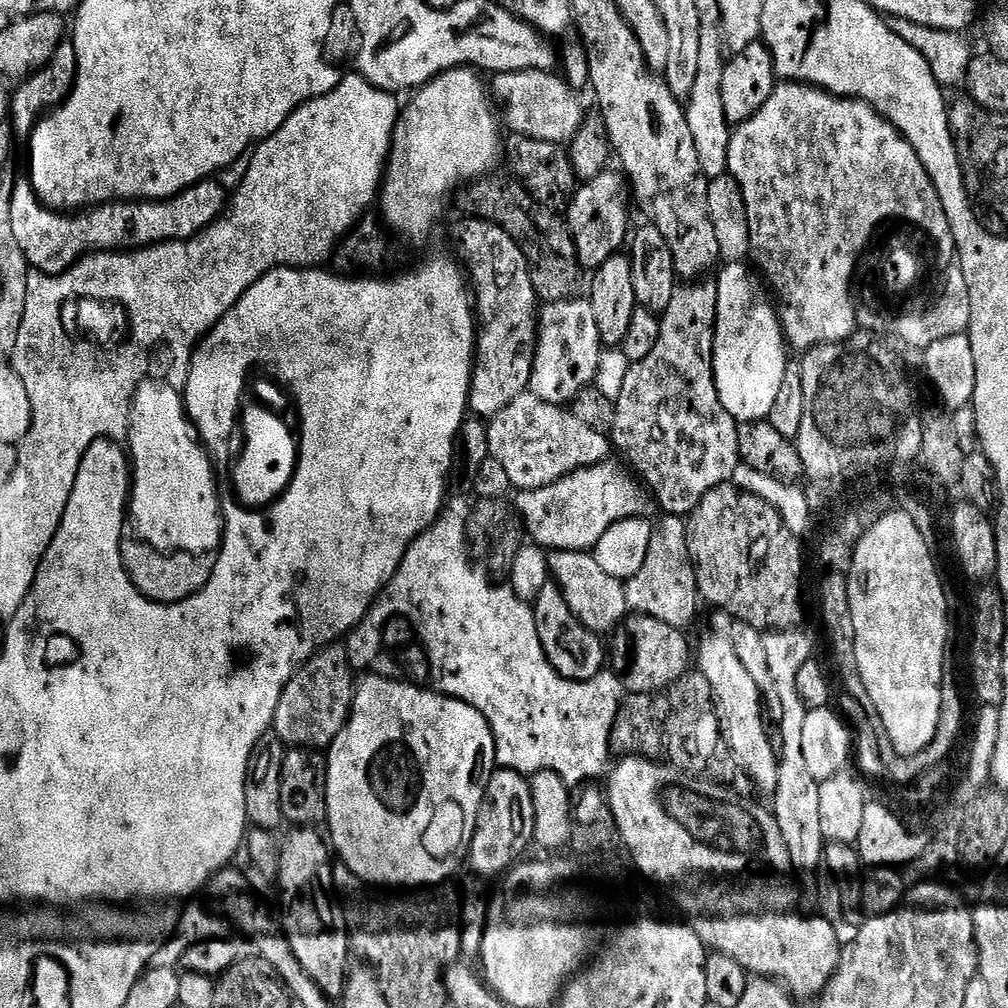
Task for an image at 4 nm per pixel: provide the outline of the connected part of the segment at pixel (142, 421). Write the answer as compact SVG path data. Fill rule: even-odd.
M150 378L136 388L131 406L128 433L132 438L134 452L135 484L133 504L130 512L134 516L136 529L141 536L148 537L161 548L208 548L216 543L219 531L219 517L216 515L216 501L212 494L211 476L204 457L200 455L181 417L177 387Z

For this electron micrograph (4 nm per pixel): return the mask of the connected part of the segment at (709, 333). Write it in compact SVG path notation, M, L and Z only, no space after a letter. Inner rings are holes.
M708 280L706 284L700 284L704 282L684 282L675 287L673 295L670 300L670 304L668 304L668 308L664 311L664 313L660 316L660 326L659 326L659 338L656 342L654 342L654 350L650 350L650 354L646 354L646 358L642 358L641 360L635 361L629 367L628 373L626 374L626 378L622 382L622 394L618 394L618 398L614 401L614 411L612 414L612 422L610 425L610 444L613 449L616 448L621 452L622 455L625 456L623 459L626 461L627 467L631 469L633 473L642 481L645 489L650 493L651 499L653 501L656 500L660 503L660 512L670 515L670 516L683 516L687 517L692 511L695 510L698 502L702 500L704 495L710 490L714 490L717 486L724 483L729 483L734 474L734 470L737 469L738 464L740 463L740 451L738 450L738 434L737 430L739 428L739 423L734 417L730 414L728 410L723 406L722 400L718 397L718 390L716 389L716 375L714 374L714 370L712 369L712 346L713 346L713 338L715 336L715 323L716 323L716 308L717 308L717 288L715 281Z

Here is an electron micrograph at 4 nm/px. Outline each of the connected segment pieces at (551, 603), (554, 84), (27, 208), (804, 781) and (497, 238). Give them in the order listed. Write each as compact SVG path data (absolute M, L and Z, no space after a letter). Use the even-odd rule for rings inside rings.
M549 582L542 586L542 590L538 590L532 604L532 613L542 650L550 666L554 666L554 670L562 678L589 680L605 667L606 648L603 643L600 645L601 637L587 628L570 610L570 606L566 606L566 598L556 583Z
M498 72L491 80L491 95L502 109L503 123L507 127L509 124L513 133L563 145L571 142L584 125L586 112L580 109L580 100L576 97L579 95L559 75L552 72Z
M219 179L200 180L177 196L164 200L137 200L98 204L87 210L69 214L47 208L36 198L31 183L11 185L10 223L14 238L22 246L29 269L59 276L76 267L89 254L150 248L153 244L168 244L171 240L188 240L203 228L208 228L226 208L226 192Z
M772 630L763 637L767 661L770 668L770 688L776 691L776 700L780 703L780 769L778 784L771 797L770 811L776 817L778 830L782 830L782 842L790 854L793 869L821 867L825 857L826 837L822 830L822 818L818 811L817 777L806 770L806 758L802 755L802 722L807 712L806 704L799 697L795 685L795 675L804 662L813 655L812 644L804 632L796 630Z
M468 218L465 221L456 228L456 244L460 247L459 259L470 277L474 315L478 321L472 377L468 386L468 407L477 417L491 418L531 385L532 363L536 357L538 297L532 285L532 269L528 267L525 249L518 241L489 220Z

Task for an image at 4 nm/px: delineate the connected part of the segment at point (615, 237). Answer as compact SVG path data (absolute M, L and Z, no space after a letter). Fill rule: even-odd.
M606 170L594 179L585 181L577 189L566 209L568 228L575 238L575 257L581 269L586 272L595 271L602 262L615 255L624 240L627 241L630 232L626 204L630 200L627 177L621 171L612 171Z

